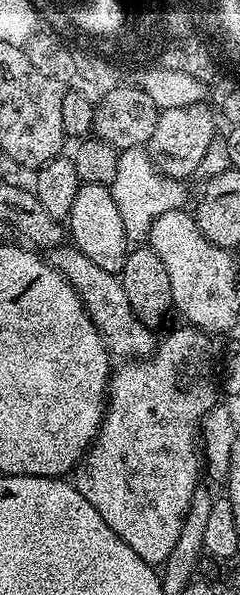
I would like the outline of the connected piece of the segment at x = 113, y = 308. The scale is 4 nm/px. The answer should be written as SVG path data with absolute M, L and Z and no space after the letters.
M63 242L49 253L48 259L53 268L61 272L63 278L76 290L82 299L86 313L92 318L99 336L106 343L106 351L118 358L150 358L156 352L155 333L132 310L128 294L124 294L121 279L115 273L96 266L92 258L74 247L73 243Z

